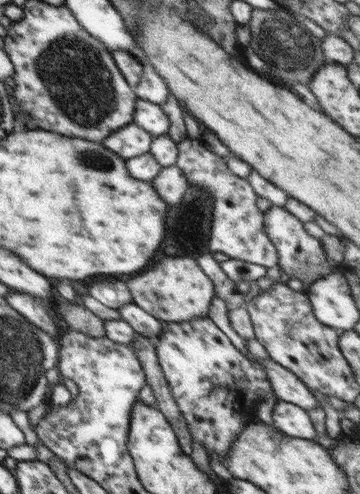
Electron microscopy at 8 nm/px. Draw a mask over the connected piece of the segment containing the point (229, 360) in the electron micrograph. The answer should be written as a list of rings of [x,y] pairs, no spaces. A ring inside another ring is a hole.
[[[209,316],[166,323],[163,332],[157,337],[155,347],[158,364],[162,367],[177,405],[187,420],[192,439],[204,445],[208,456],[210,451],[218,455],[226,467],[226,455],[232,441],[247,424],[252,424],[253,420],[257,419],[256,405],[276,396],[264,367],[259,361],[249,361]]]

